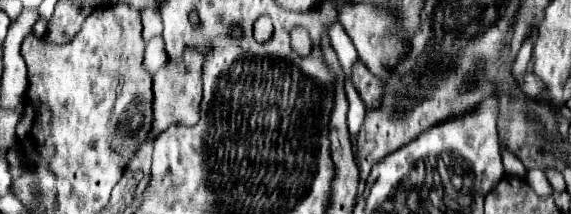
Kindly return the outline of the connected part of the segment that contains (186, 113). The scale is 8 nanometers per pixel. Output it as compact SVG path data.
M186 49L180 63L166 63L156 75L154 75L154 85L152 85L152 111L154 111L154 123L150 127L148 141L152 141L160 131L164 131L172 123L184 123L184 125L194 125L198 121L198 103L202 99L202 55L196 51Z

